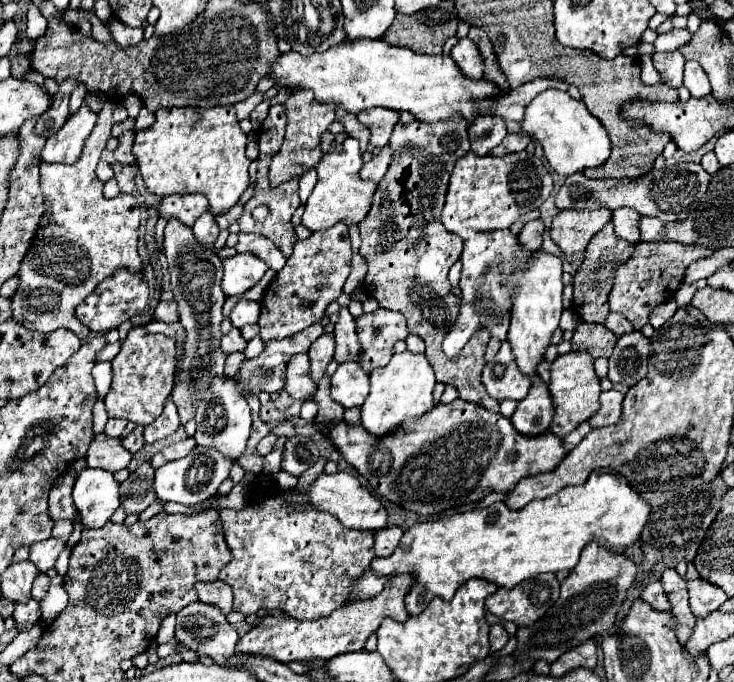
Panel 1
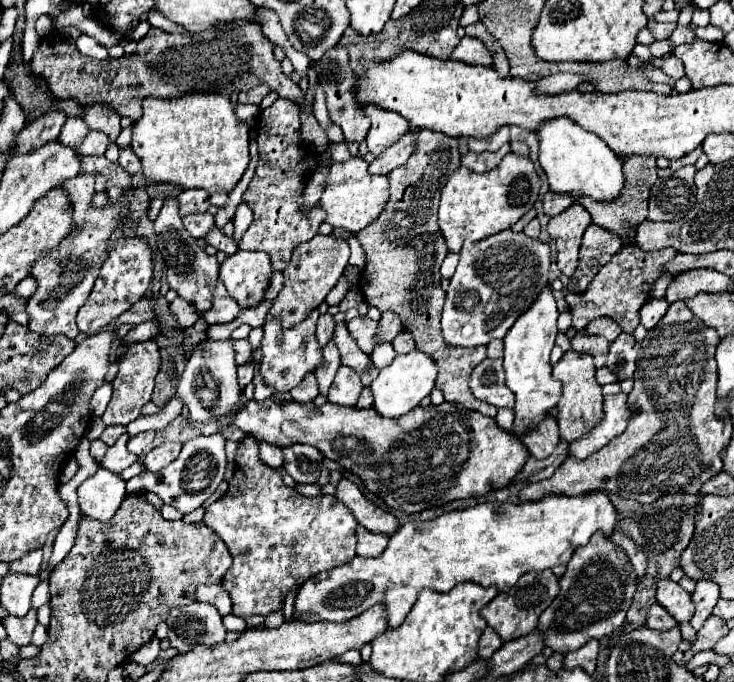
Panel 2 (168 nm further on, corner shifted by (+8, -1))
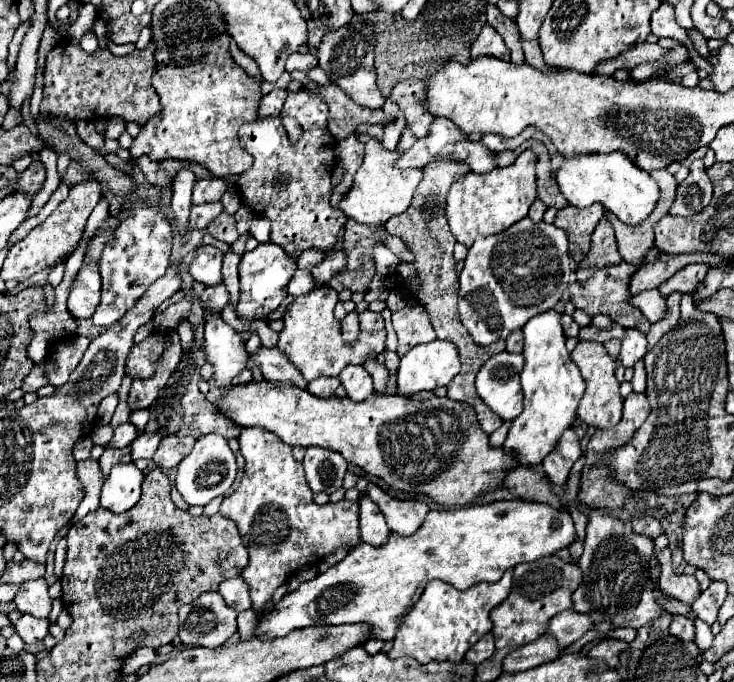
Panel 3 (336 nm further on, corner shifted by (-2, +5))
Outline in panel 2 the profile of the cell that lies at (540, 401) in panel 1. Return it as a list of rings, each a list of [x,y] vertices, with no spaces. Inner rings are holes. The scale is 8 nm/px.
[[[546,416],[542,422],[538,422],[538,426],[534,426],[534,430],[520,434],[518,438],[534,458],[546,458],[554,452],[556,444],[560,442],[558,422],[554,416]]]

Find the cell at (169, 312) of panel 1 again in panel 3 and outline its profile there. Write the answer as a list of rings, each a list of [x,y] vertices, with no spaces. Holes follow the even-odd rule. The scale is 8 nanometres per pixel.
[[[224,284],[216,286],[216,288],[206,288],[204,294],[200,296],[200,304],[206,308],[214,308],[214,310],[222,310],[228,304],[228,290],[224,288]]]

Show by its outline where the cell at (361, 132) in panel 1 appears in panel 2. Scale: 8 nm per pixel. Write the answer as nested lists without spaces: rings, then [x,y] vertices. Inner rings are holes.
[[[334,46],[330,48],[318,62],[316,62],[316,72],[320,78],[320,84],[326,92],[326,104],[328,104],[328,114],[334,124],[338,124],[344,132],[346,142],[356,142],[360,144],[366,138],[366,132],[370,128],[370,120],[362,114],[362,108],[358,106],[354,98],[354,72],[350,70],[348,64],[348,52],[344,46]]]

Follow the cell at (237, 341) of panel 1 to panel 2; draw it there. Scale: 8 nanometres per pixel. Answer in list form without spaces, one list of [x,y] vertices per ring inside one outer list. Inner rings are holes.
[[[230,340],[234,342],[234,352],[236,352],[236,364],[244,364],[250,360],[250,344],[248,340]]]

